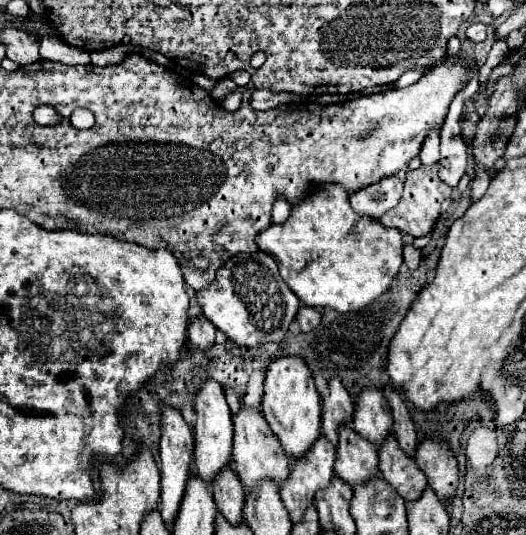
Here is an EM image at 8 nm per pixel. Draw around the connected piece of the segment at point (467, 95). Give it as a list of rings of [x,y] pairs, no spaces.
[[[467,85],[457,93],[457,97],[451,103],[451,109],[447,113],[445,125],[441,129],[441,161],[439,161],[439,177],[455,187],[459,179],[463,177],[467,169],[467,147],[461,137],[461,127],[459,127],[459,115],[463,111],[465,101],[471,99],[471,95],[477,93],[477,87]]]

